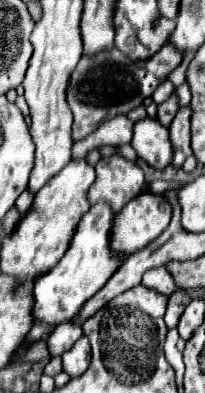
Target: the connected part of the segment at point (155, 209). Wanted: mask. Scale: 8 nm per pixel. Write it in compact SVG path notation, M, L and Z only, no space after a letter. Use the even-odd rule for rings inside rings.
M141 192L133 200L129 200L113 218L113 228L109 236L111 250L117 254L135 254L143 250L149 242L153 242L171 222L171 206L165 202L165 196L161 194L151 194L151 192Z

